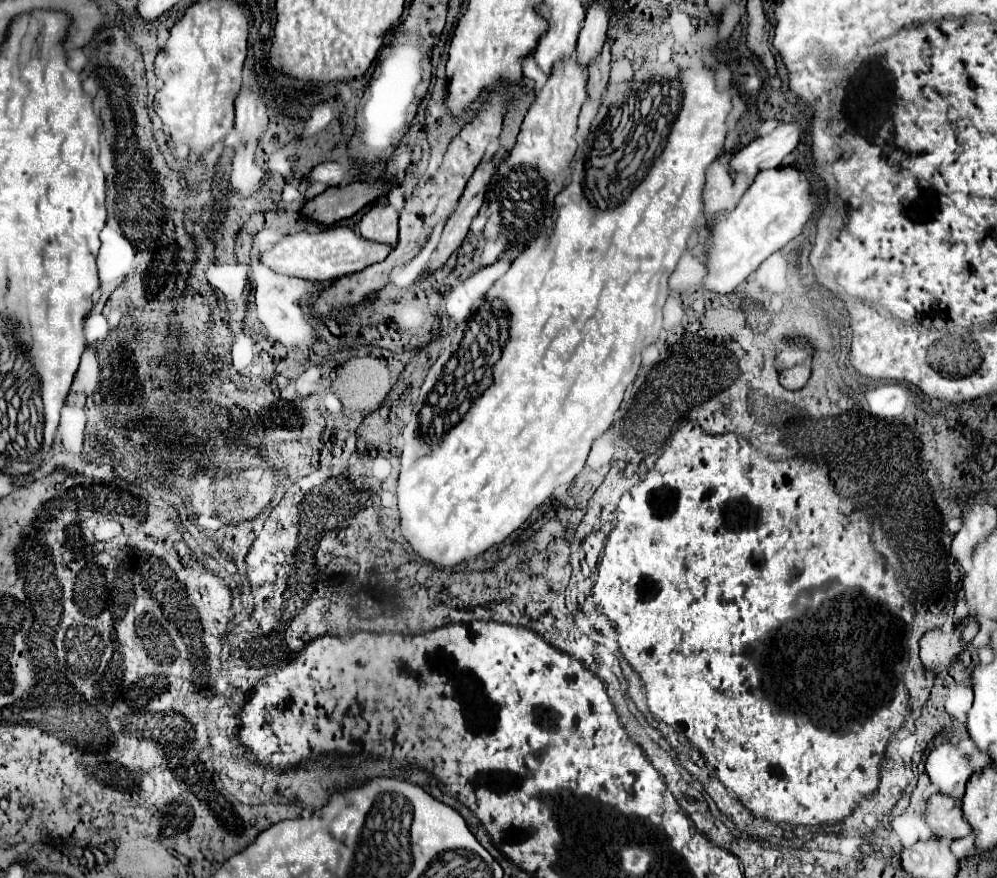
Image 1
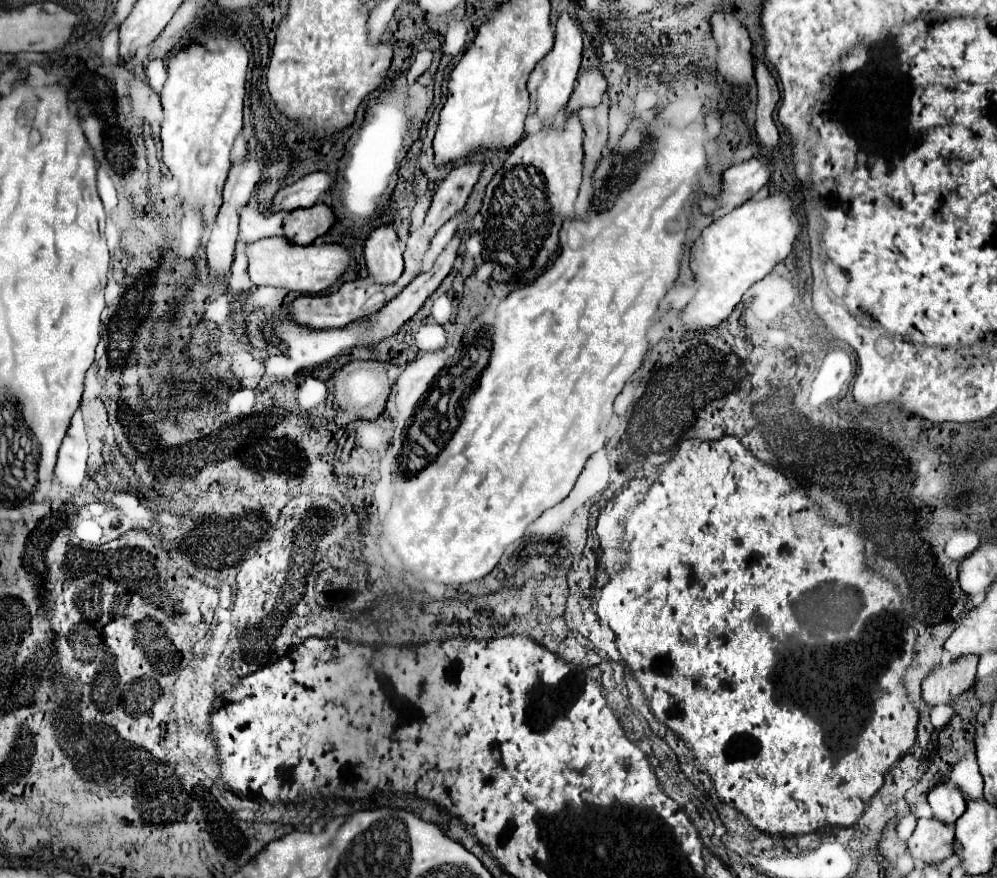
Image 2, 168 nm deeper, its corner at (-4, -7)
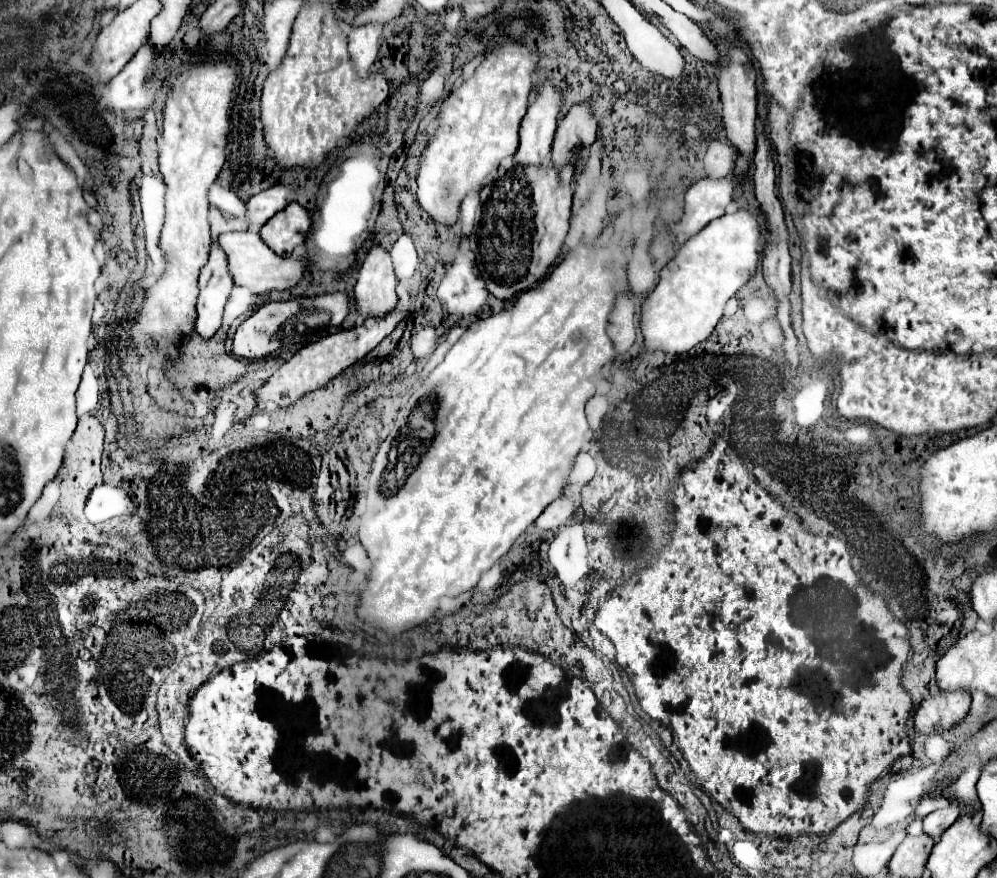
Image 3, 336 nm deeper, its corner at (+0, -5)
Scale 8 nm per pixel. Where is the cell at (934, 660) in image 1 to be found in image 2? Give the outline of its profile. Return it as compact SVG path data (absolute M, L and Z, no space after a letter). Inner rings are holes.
M961 656L955 662L945 662L923 680L923 700L929 706L951 704L955 696L969 690L975 682L979 656Z

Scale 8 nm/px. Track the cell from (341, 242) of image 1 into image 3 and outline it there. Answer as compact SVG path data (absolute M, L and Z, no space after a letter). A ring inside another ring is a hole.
M225 232L219 236L219 246L227 254L229 274L237 286L245 286L257 294L269 290L287 290L295 286L305 272L305 262L293 260L291 256L277 256L261 238L253 232Z

